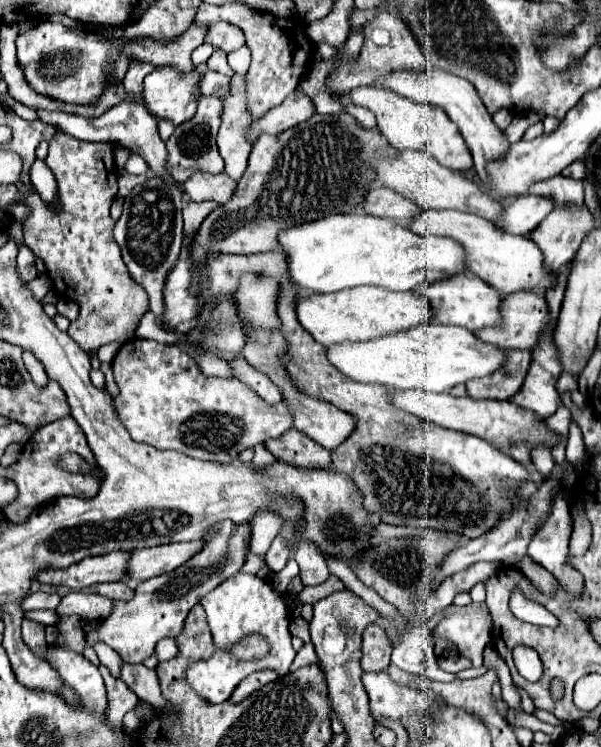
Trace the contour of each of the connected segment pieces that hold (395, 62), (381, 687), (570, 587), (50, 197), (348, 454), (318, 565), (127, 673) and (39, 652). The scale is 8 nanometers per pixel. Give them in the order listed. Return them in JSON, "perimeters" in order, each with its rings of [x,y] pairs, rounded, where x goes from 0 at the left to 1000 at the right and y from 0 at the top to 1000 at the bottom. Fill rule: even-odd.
{"perimeters":[[[[634,17],[624,28],[611,31],[604,36],[607,41],[607,60],[591,82],[567,82],[561,92],[551,95],[551,103],[544,106],[544,122],[557,124],[561,130],[577,127],[591,116],[607,116],[617,111],[627,111],[631,103],[651,98],[651,95],[691,95],[704,98],[710,92],[710,82],[704,76],[704,68],[697,63],[697,55],[691,55],[691,47],[684,47],[681,36],[654,17]]],[[[627,898],[627,901],[607,901],[604,904],[604,917],[614,928],[617,938],[617,954],[627,963],[631,957],[661,963],[671,968],[681,952],[714,952],[717,946],[737,944],[724,930],[681,922],[671,917],[661,917],[644,898]]],[[[927,663],[913,695],[887,716],[884,727],[880,727],[880,735],[877,735],[877,743],[887,751],[900,754],[910,764],[917,764],[927,772],[927,778],[943,788],[943,794],[950,794],[953,799],[967,799],[967,794],[970,794],[970,770],[943,754],[943,743],[947,743],[943,740],[943,724],[950,719],[950,705],[953,705],[953,697],[950,697],[950,689],[947,689],[947,681],[943,681],[943,671],[937,668],[937,663]]],[[[62,213],[55,218],[52,242],[55,242],[65,264],[82,274],[82,280],[88,280],[95,285],[101,280],[98,266],[95,266],[95,242],[92,242],[92,234],[85,232],[85,226],[75,221],[75,216]]],[[[314,317],[304,323],[304,333],[298,341],[298,352],[291,355],[291,360],[281,365],[278,379],[275,379],[275,427],[278,435],[295,446],[311,446],[318,438],[318,430],[328,430],[328,408],[341,403],[364,403],[371,395],[378,395],[388,408],[391,416],[398,422],[394,414],[394,384],[398,384],[398,373],[404,365],[424,365],[424,368],[444,368],[451,373],[458,373],[468,384],[464,398],[461,398],[461,422],[468,427],[468,446],[478,456],[478,483],[474,483],[474,499],[478,505],[488,510],[488,515],[504,523],[514,531],[524,534],[537,534],[564,548],[581,550],[584,556],[594,558],[594,574],[587,577],[587,582],[564,596],[554,604],[554,625],[561,631],[581,633],[591,644],[591,649],[597,652],[597,657],[607,663],[604,673],[607,679],[624,687],[637,700],[651,700],[651,703],[684,703],[684,705],[720,705],[730,711],[750,711],[750,714],[770,714],[774,722],[794,722],[804,714],[817,711],[830,695],[854,679],[854,665],[840,657],[840,655],[864,655],[867,644],[884,644],[884,647],[903,647],[903,636],[897,631],[877,631],[867,620],[860,620],[857,614],[850,614],[847,609],[834,606],[830,601],[824,601],[820,596],[814,596],[810,590],[797,588],[797,585],[784,585],[764,577],[750,577],[730,569],[720,569],[717,564],[704,564],[700,558],[691,558],[657,542],[651,542],[647,534],[647,521],[637,515],[611,515],[611,513],[594,513],[584,510],[581,505],[571,505],[571,499],[564,499],[564,494],[557,494],[557,489],[551,489],[551,483],[544,481],[544,467],[537,462],[531,462],[517,446],[511,446],[501,435],[498,427],[491,427],[491,403],[494,403],[494,382],[484,376],[481,365],[478,365],[478,341],[471,336],[448,336],[448,339],[428,339],[428,341],[381,341],[381,339],[348,339],[341,352],[328,352],[318,344],[318,328],[321,323],[314,323]],[[328,357],[331,360],[331,395],[318,392],[318,360]]],[[[504,727],[491,738],[491,751],[501,762],[504,783],[527,783],[539,779],[549,770],[541,748],[527,743],[527,735],[514,727]]],[[[205,888],[201,893],[201,912],[231,933],[248,938],[255,946],[271,949],[278,938],[268,930],[265,922],[265,909],[255,896],[245,896],[241,890],[211,890]]],[[[38,831],[38,845],[35,845],[35,850],[38,850],[38,858],[42,858],[42,863],[62,877],[62,880],[68,880],[72,882],[72,863],[78,863],[78,858],[75,858],[75,845],[72,845],[75,839],[72,837],[62,837],[58,831]]]]}

